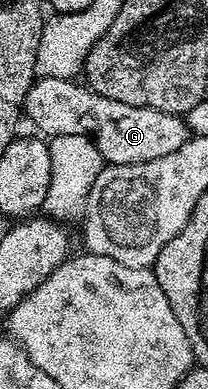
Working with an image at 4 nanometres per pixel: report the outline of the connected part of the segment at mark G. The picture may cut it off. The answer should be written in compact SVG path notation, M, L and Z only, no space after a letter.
M35 77L22 108L25 121L30 121L39 135L51 139L73 134L92 136L103 163L112 166L160 160L160 156L176 152L188 137L185 117L108 100L78 80Z

